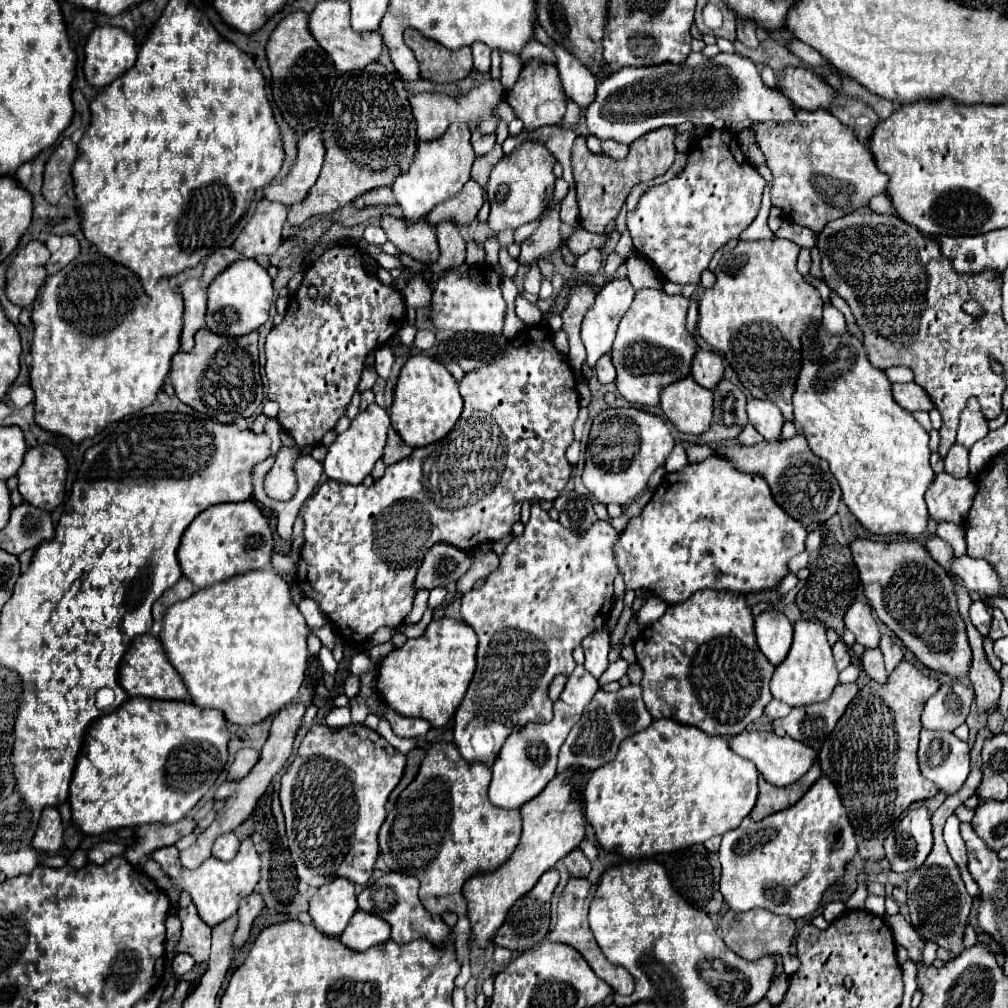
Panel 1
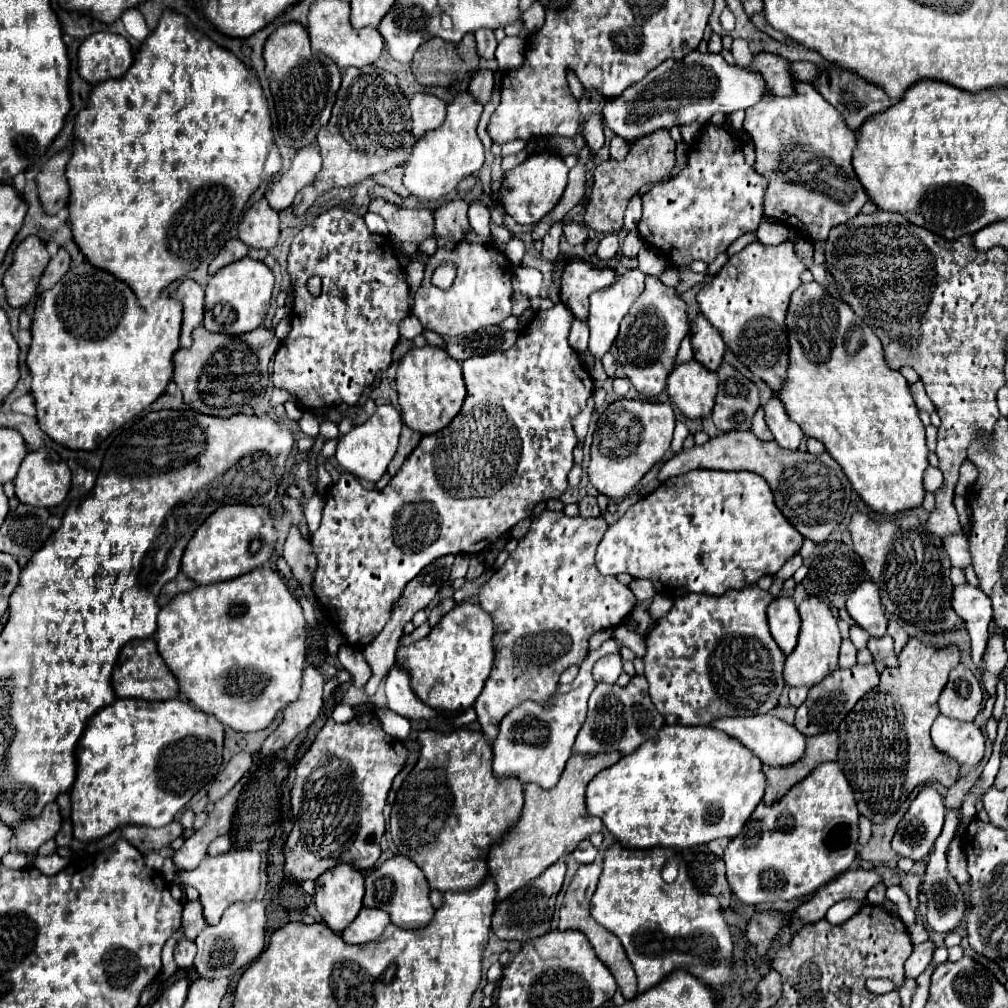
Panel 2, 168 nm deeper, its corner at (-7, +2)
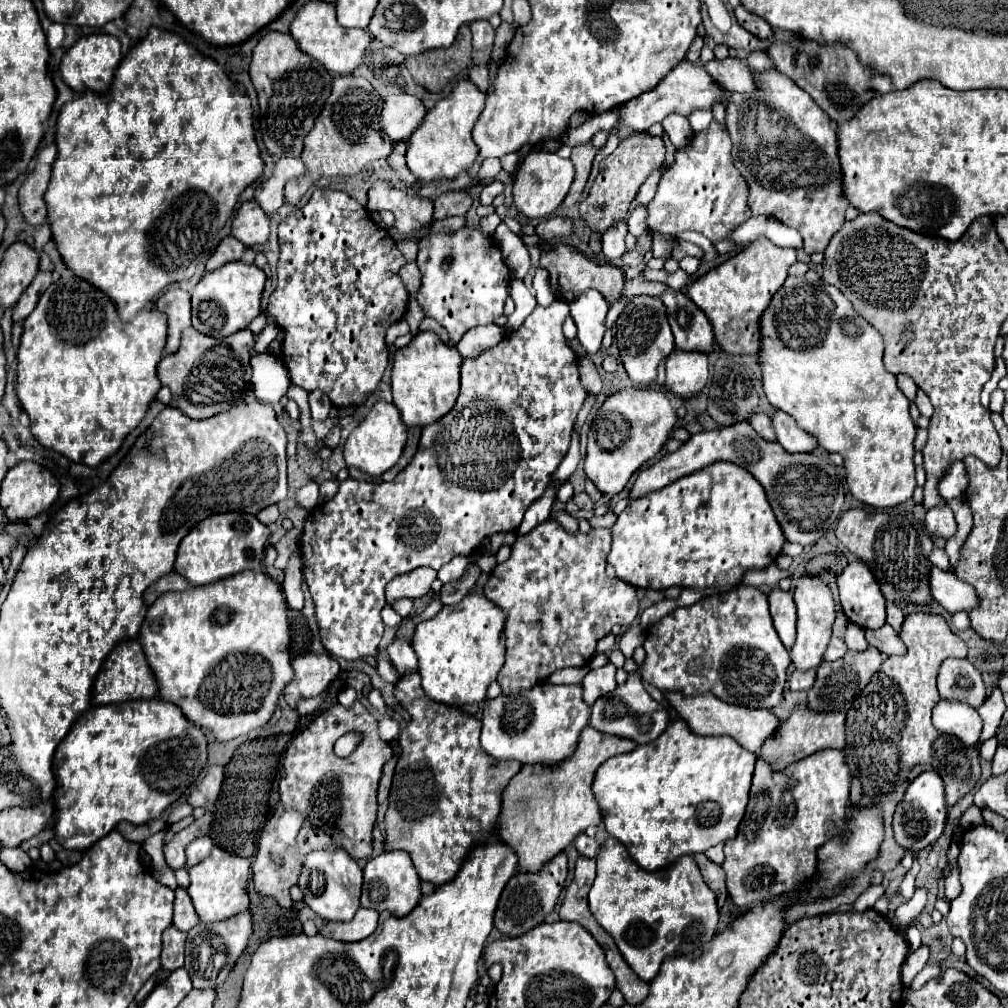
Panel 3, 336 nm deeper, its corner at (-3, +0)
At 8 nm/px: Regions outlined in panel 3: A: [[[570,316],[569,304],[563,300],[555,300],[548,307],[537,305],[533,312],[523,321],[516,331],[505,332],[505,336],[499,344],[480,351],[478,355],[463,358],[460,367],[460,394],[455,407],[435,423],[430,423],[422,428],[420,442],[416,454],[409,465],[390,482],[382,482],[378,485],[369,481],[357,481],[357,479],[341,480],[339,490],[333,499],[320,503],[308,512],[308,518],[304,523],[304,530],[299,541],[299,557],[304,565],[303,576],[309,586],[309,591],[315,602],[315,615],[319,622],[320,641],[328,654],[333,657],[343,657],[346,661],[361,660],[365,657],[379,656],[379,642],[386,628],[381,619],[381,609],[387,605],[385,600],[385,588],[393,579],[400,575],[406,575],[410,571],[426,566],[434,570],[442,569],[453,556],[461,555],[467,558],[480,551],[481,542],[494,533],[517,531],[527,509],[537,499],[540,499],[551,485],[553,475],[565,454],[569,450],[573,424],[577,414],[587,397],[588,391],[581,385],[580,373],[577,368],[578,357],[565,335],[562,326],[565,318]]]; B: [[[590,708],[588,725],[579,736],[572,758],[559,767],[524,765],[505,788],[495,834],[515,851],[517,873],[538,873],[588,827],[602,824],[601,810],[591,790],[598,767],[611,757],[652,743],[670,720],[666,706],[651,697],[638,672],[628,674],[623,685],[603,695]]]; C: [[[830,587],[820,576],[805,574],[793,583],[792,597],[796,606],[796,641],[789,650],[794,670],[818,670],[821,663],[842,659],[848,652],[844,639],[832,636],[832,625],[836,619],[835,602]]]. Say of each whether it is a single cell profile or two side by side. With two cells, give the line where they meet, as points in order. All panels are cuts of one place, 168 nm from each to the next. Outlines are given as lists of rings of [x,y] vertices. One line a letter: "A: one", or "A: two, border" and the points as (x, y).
A: one
B: two, border (588, 725), (606, 734), (628, 738), (637, 745)
C: two, border (832, 636), (822, 654), (824, 661)

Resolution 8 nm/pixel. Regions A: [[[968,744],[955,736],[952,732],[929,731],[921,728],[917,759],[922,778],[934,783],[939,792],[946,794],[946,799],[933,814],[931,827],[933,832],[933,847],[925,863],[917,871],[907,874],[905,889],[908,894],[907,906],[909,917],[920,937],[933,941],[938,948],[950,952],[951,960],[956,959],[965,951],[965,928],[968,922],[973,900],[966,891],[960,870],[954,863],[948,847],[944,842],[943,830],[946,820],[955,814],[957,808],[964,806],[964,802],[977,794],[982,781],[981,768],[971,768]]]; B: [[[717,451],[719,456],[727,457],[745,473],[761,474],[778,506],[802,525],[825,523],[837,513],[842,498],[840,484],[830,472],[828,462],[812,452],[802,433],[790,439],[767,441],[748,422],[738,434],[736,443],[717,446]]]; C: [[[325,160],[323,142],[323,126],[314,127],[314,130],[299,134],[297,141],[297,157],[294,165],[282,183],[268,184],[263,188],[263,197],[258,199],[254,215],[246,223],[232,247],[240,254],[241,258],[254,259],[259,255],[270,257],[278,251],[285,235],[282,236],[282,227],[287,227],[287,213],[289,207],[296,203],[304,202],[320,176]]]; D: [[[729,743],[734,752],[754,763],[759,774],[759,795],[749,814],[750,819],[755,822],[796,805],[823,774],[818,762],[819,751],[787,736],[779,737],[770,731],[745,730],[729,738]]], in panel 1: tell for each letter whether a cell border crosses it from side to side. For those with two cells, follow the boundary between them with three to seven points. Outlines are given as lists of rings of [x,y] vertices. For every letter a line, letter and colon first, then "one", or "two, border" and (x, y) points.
A: two, border (971, 768), (961, 787), (946, 795)
B: two, border (763, 440), (748, 445), (736, 443)
C: two, border (262, 197), (280, 202), (288, 208)
D: two, border (817, 760), (797, 781), (788, 786), (772, 785), (761, 775), (759, 776)

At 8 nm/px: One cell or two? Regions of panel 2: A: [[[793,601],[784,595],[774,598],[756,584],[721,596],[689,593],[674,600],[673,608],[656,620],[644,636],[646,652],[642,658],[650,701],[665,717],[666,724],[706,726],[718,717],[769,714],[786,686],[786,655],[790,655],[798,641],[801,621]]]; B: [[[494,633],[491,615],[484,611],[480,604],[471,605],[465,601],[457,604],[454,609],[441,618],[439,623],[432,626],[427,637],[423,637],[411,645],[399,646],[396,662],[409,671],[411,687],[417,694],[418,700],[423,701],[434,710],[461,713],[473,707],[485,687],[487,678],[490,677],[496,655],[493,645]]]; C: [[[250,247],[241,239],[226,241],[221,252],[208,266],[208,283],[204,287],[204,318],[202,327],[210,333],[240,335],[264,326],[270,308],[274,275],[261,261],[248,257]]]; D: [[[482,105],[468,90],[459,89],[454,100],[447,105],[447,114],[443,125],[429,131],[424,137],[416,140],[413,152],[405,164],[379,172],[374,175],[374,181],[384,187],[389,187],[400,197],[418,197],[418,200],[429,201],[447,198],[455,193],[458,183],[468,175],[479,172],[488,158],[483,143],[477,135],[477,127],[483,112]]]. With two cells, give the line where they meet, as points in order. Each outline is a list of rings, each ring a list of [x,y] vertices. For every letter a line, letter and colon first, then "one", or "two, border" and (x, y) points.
A: two, border (773, 597), (766, 608), (767, 624), (772, 639), (786, 654)
B: one
C: two, border (247, 256), (226, 264), (209, 277)
D: two, border (404, 164), (401, 180), (411, 195)

